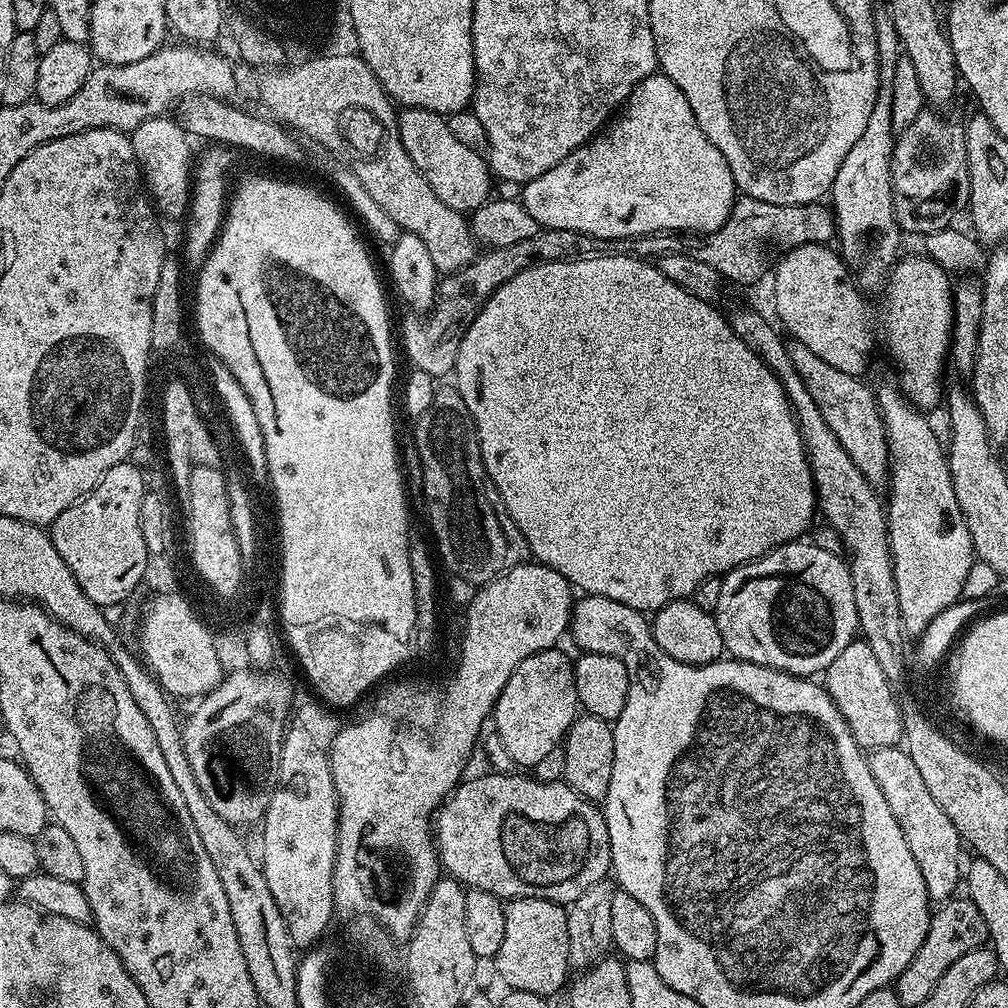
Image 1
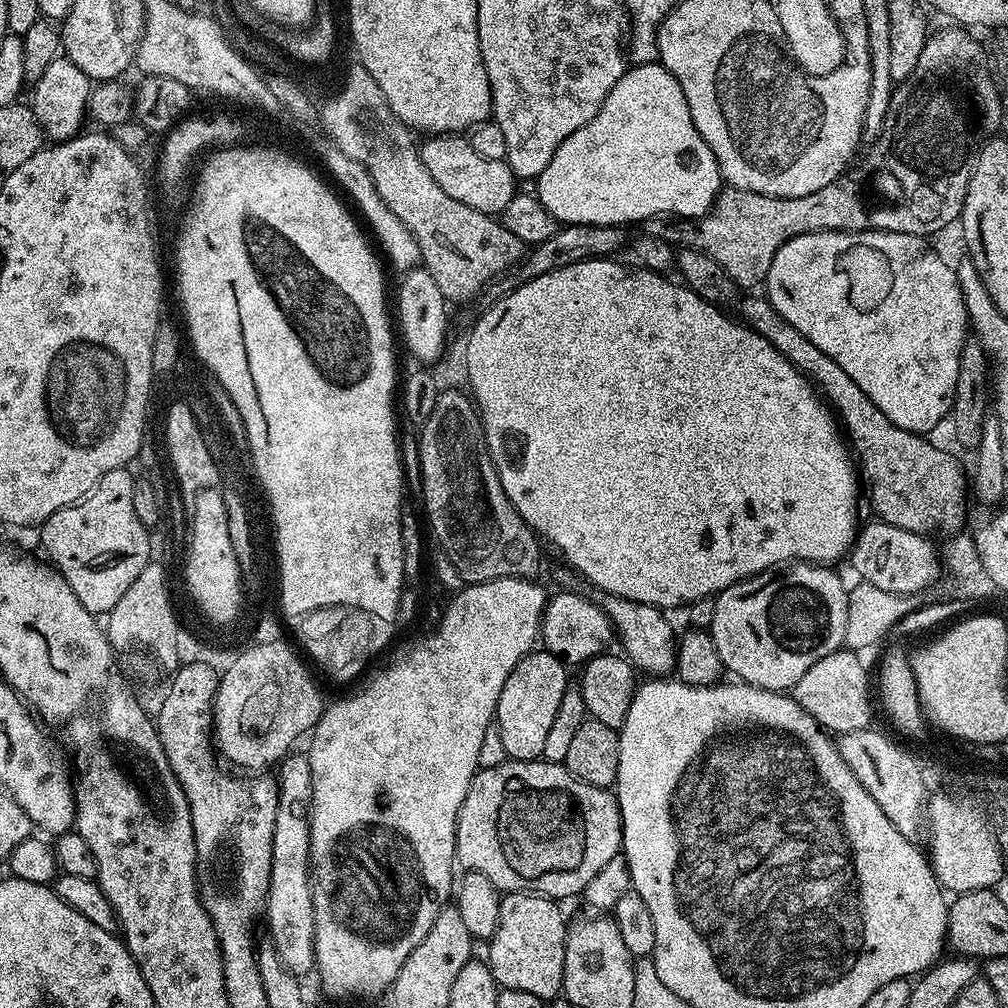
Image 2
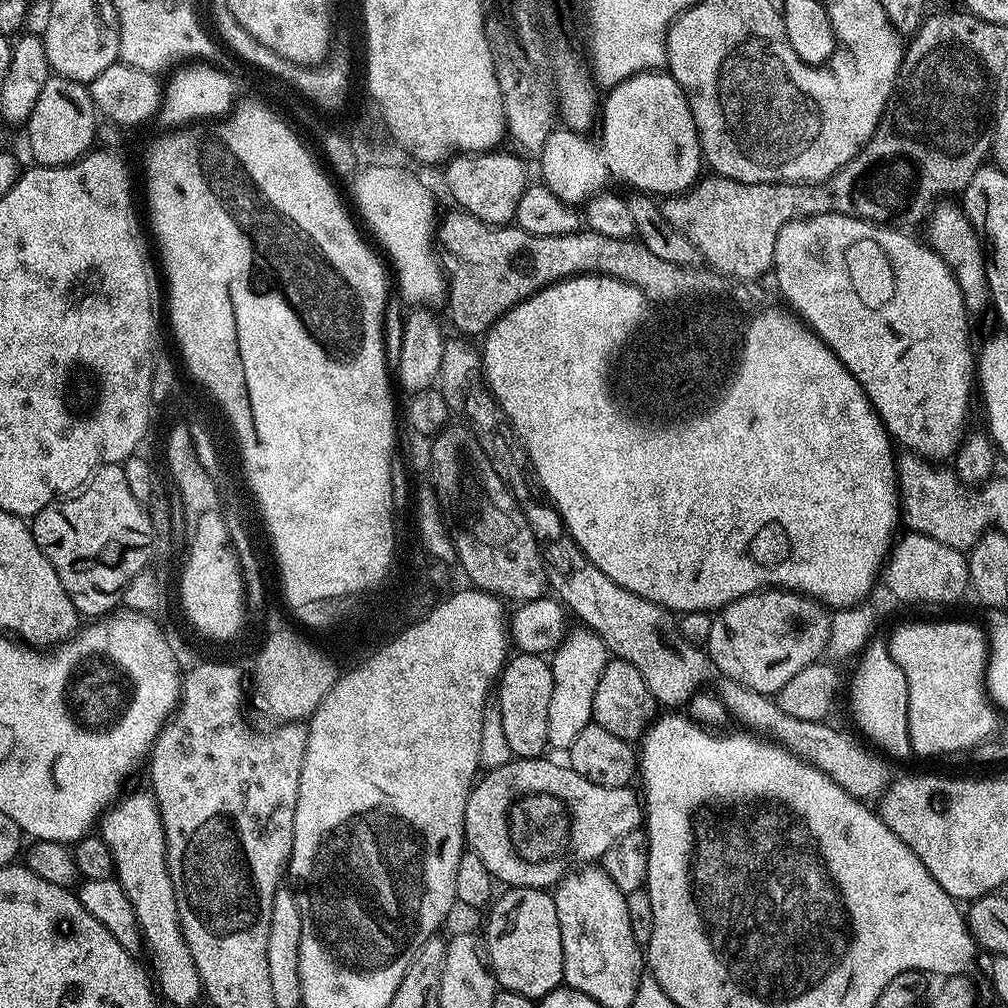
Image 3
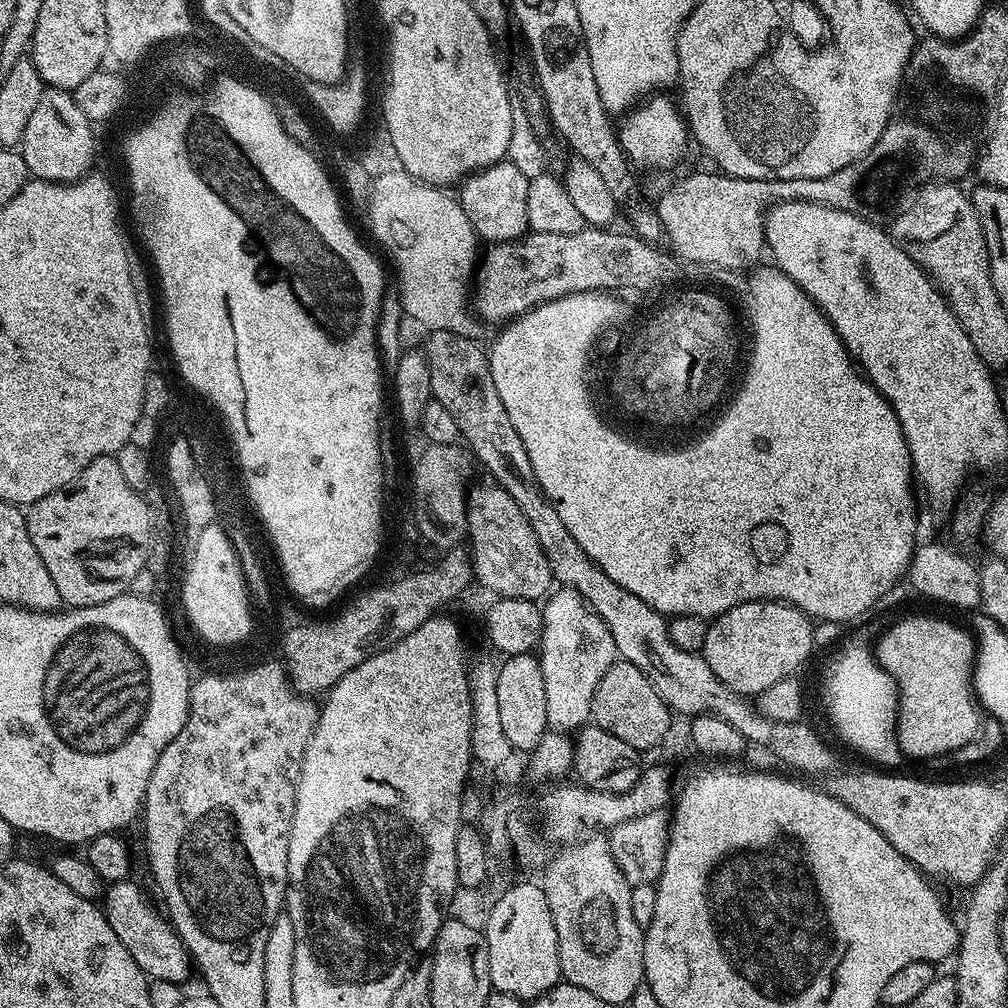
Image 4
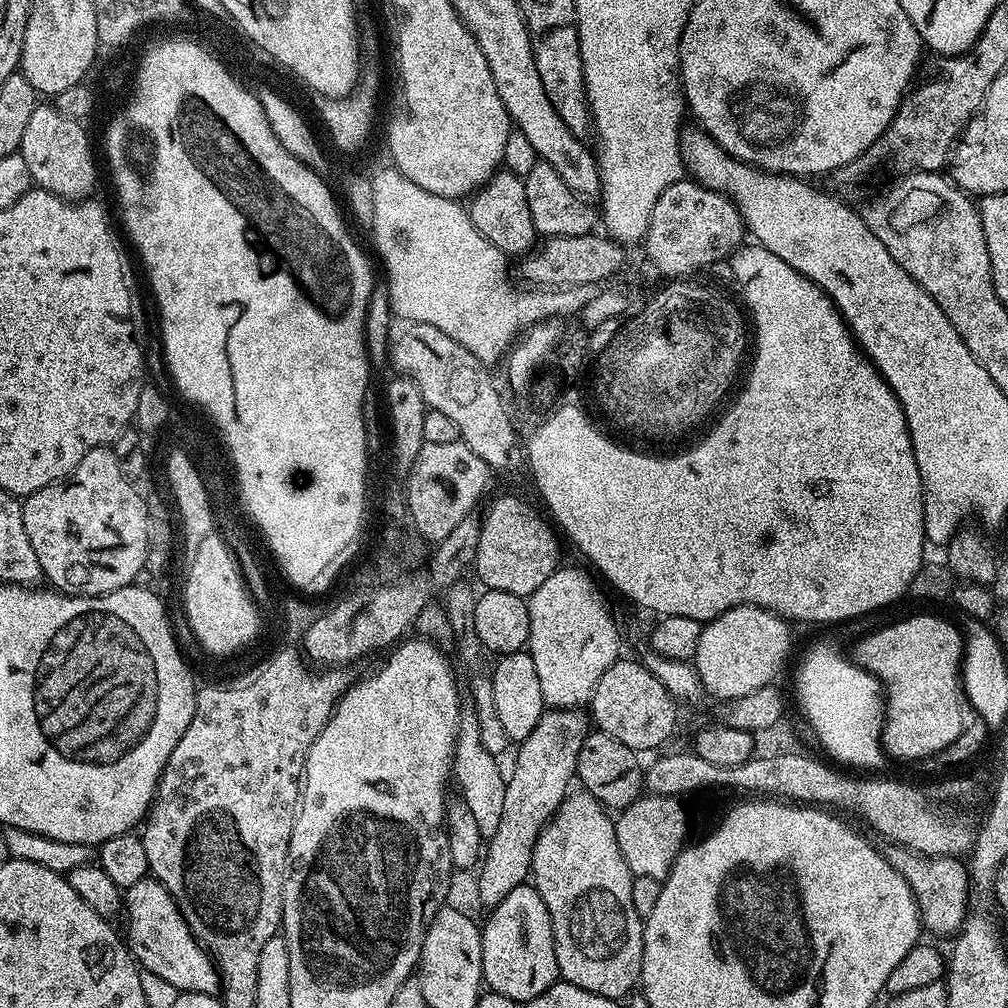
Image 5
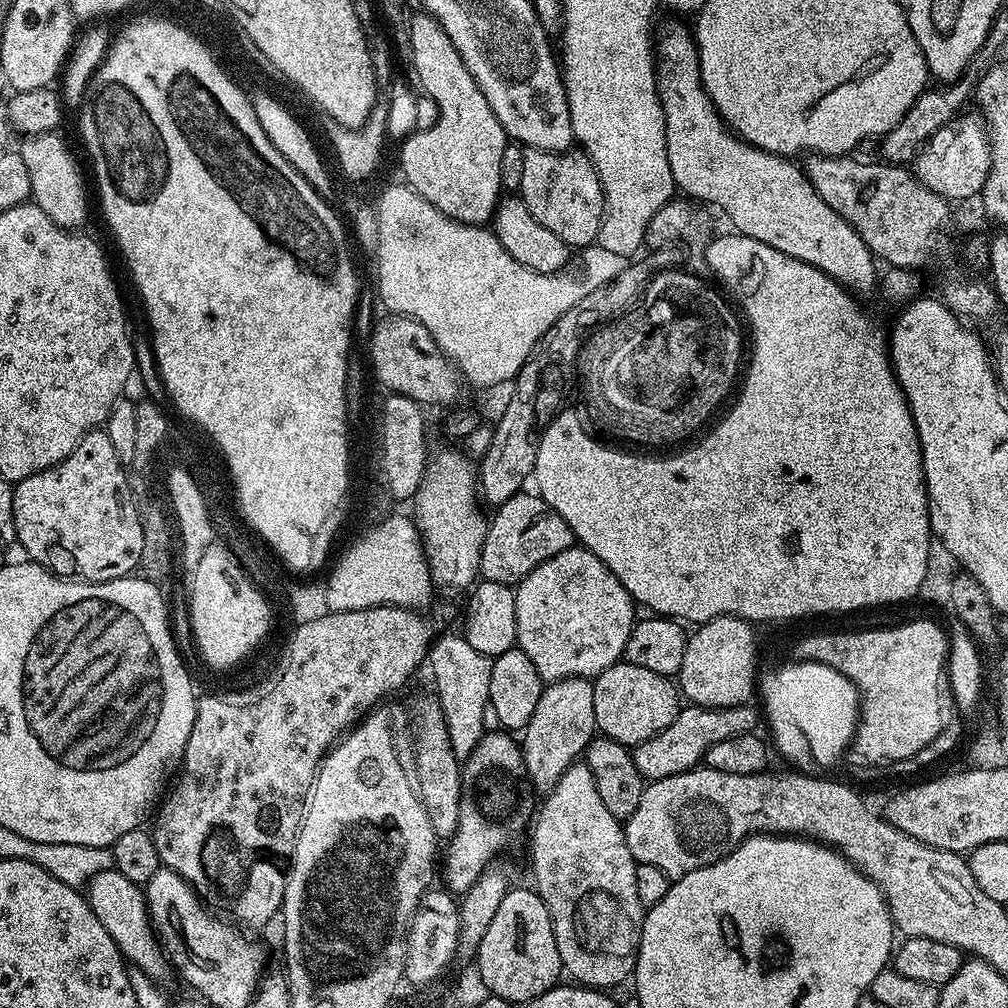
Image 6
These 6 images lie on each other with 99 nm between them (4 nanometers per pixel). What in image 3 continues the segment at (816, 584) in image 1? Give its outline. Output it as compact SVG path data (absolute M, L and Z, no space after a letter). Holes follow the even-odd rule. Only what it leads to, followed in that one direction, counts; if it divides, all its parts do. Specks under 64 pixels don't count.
M757 590L715 613L706 645L708 659L720 676L728 676L750 690L779 694L798 670L825 655L831 620L829 609L803 592Z

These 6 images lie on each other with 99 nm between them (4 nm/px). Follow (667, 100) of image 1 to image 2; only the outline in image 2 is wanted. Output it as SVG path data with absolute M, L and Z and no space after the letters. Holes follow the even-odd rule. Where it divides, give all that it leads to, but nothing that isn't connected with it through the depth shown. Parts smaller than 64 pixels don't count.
M653 62L651 64L632 64L625 70L622 78L618 78L618 82L614 82L614 90L610 90L610 94L606 94L606 102L602 102L598 114L594 114L594 118L590 118L590 122L586 122L586 126L574 130L574 134L570 134L570 138L566 138L566 142L562 142L562 146L558 146L558 150L554 150L554 158L550 158L546 170L542 170L542 174L535 177L535 184L536 199L542 202L542 206L561 225L593 224L611 229L612 224L636 224L639 220L650 219L651 216L702 218L712 208L716 195L720 193L722 177L710 146L706 146L702 134L698 134L698 126L694 126L694 118L690 118L690 106L686 102L686 94L682 94L682 86L678 86L678 78L674 78L674 74L670 74L670 70L666 70L663 64Z

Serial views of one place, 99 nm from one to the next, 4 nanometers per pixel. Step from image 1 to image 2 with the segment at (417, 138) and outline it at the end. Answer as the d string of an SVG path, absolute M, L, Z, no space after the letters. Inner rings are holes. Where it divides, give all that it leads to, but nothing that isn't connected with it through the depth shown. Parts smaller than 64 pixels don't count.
M432 134L425 140L428 141L421 143L418 151L426 170L430 170L430 178L434 178L434 182L438 182L438 186L442 186L450 198L458 198L462 206L470 206L470 210L495 217L503 214L508 203L517 196L518 178L513 174L507 159L482 157L460 134Z

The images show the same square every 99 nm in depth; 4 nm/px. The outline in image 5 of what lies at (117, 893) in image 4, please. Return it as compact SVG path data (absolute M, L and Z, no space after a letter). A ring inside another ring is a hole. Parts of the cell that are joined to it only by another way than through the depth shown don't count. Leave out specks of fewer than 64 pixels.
M145 878L139 880L138 882L134 882L134 886L130 886L123 893L122 896L122 908L126 913L128 912L128 936L126 932L126 943L139 967L143 969L145 972L149 972L150 974L158 974L161 978L166 978L166 982L171 982L173 986L177 988L181 993L182 992L197 992L198 994L210 994L211 996L216 996L217 993L220 992L220 974L216 966L216 961L212 959L208 954L207 948L204 947L203 944L200 943L199 940L196 939L196 935L192 933L190 930L190 926L187 922L182 918L182 914L180 913L180 908L176 904L176 899L169 894L166 890L166 886L162 886L160 881L155 878Z

